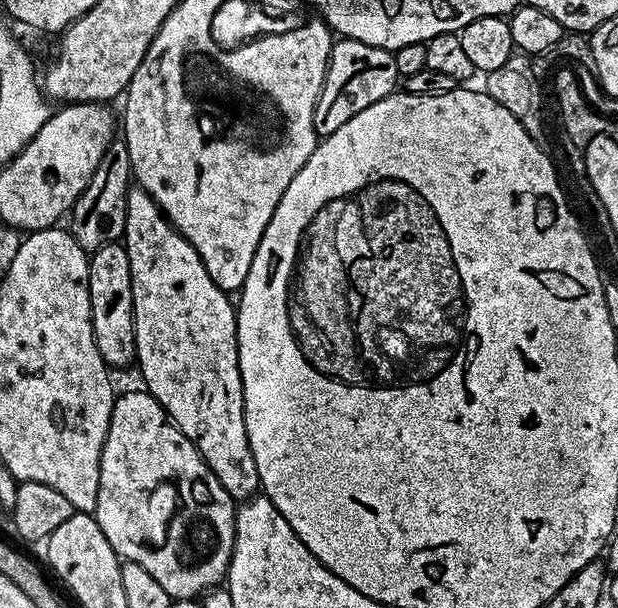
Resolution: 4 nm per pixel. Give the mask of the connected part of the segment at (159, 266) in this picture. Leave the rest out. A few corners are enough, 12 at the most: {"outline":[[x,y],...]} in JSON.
{"outline":[[132,186],[136,368],[235,502],[259,491],[238,313]]}

